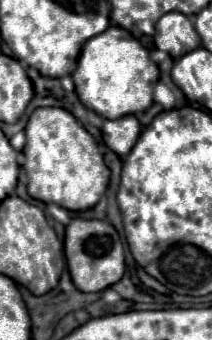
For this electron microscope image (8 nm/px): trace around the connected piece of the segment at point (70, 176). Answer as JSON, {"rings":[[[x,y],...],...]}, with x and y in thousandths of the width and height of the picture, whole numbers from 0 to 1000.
{"rings":[[[283,315],[170,321],[142,338],[113,391],[123,426],[104,450],[123,462],[113,503],[132,515],[142,579],[208,597],[264,597],[321,621],[406,621],[472,591],[519,532],[519,497],[500,491],[443,403],[340,332]]]}

